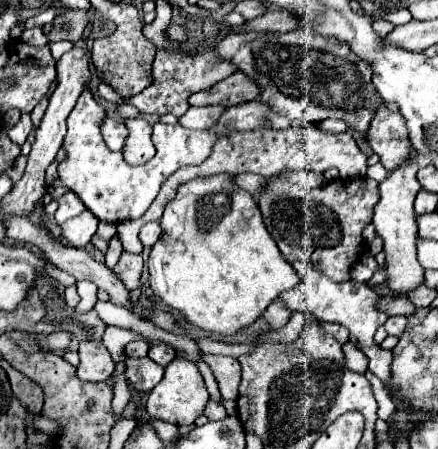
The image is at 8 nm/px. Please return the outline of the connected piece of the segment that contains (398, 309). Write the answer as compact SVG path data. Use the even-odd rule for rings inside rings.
M382 296L378 308L384 310L386 314L414 314L416 312L416 306L410 300L388 298L388 296Z

